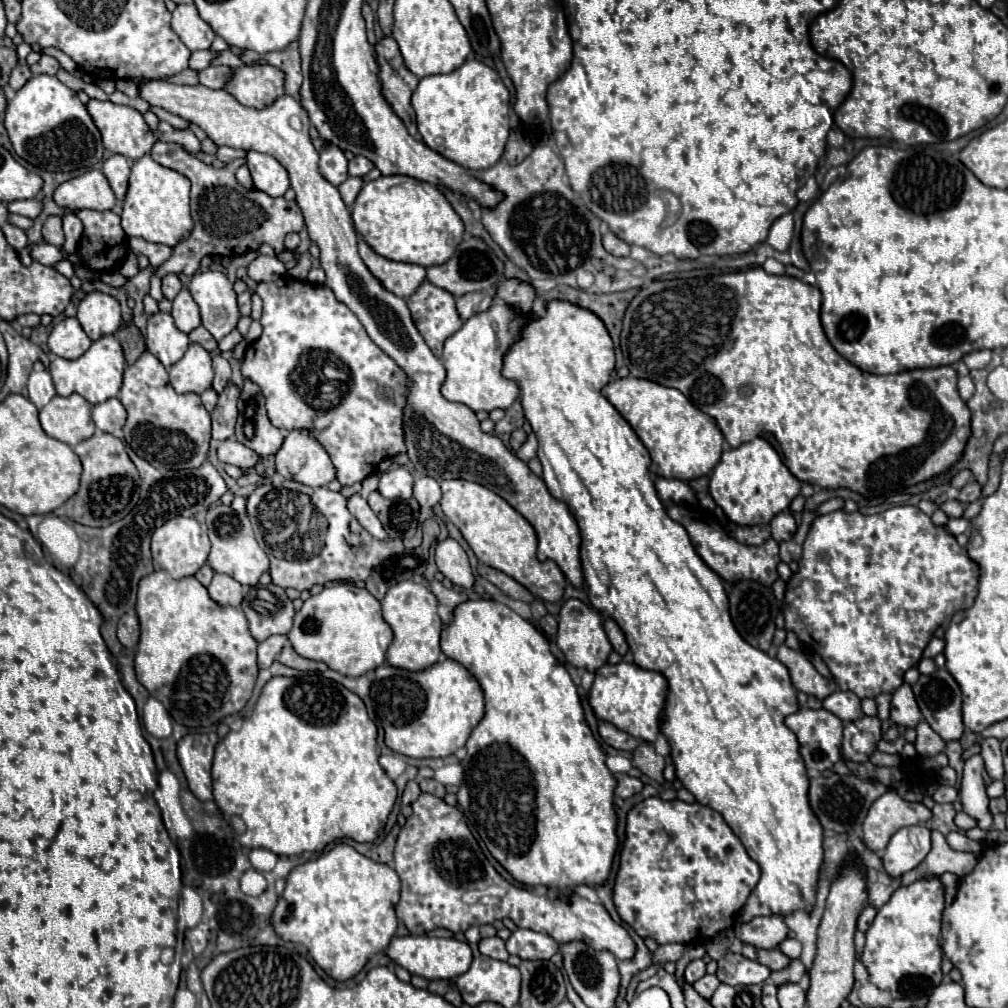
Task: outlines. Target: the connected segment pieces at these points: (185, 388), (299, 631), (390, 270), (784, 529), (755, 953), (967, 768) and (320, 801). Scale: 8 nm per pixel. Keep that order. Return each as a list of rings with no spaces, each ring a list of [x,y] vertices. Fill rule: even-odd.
[[[190,344],[186,354],[170,368],[170,384],[178,394],[202,394],[212,386],[214,368],[210,352],[200,344]]]
[[[346,584],[324,588],[320,594],[304,600],[288,632],[288,640],[300,656],[324,662],[344,676],[362,676],[378,668],[386,660],[392,638],[394,634],[382,618],[380,602],[366,588]]]
[[[358,236],[358,252],[364,264],[370,268],[370,272],[396,296],[408,298],[418,284],[424,282],[426,278],[426,268],[418,264],[408,264],[408,262],[394,262],[388,260],[380,254],[376,254],[364,240]]]
[[[780,512],[772,518],[770,522],[770,528],[772,528],[772,538],[776,542],[782,542],[782,540],[790,540],[796,532],[796,522],[792,518],[790,512]]]
[[[744,944],[742,948],[742,954],[750,960],[758,960],[760,964],[766,964],[770,970],[778,970],[778,968],[784,968],[790,958],[786,954],[782,954],[778,948],[772,948],[772,950],[764,950],[764,948],[754,948],[750,944]]]
[[[974,754],[964,762],[960,802],[964,806],[964,812],[978,820],[978,828],[990,830],[992,814],[988,810],[988,796],[986,796],[986,786],[982,782],[982,770],[984,770],[984,760],[980,754]]]
[[[308,672],[308,674],[302,674],[298,678],[276,676],[264,686],[252,716],[248,720],[244,720],[240,730],[228,732],[224,736],[224,740],[220,740],[216,744],[214,764],[212,764],[212,794],[214,794],[214,800],[216,800],[216,804],[222,810],[226,820],[232,814],[238,814],[246,822],[246,832],[242,836],[238,836],[238,842],[244,848],[250,848],[250,850],[252,848],[266,848],[266,850],[270,850],[278,856],[318,852],[318,850],[324,850],[330,842],[336,842],[336,840],[342,840],[342,838],[352,838],[356,842],[374,842],[378,838],[378,830],[386,824],[388,814],[392,812],[392,806],[396,802],[396,786],[388,778],[388,774],[382,770],[382,766],[378,764],[376,724],[368,718],[364,702],[354,692],[344,688],[342,684],[328,680],[328,678],[320,676],[318,672]]]

